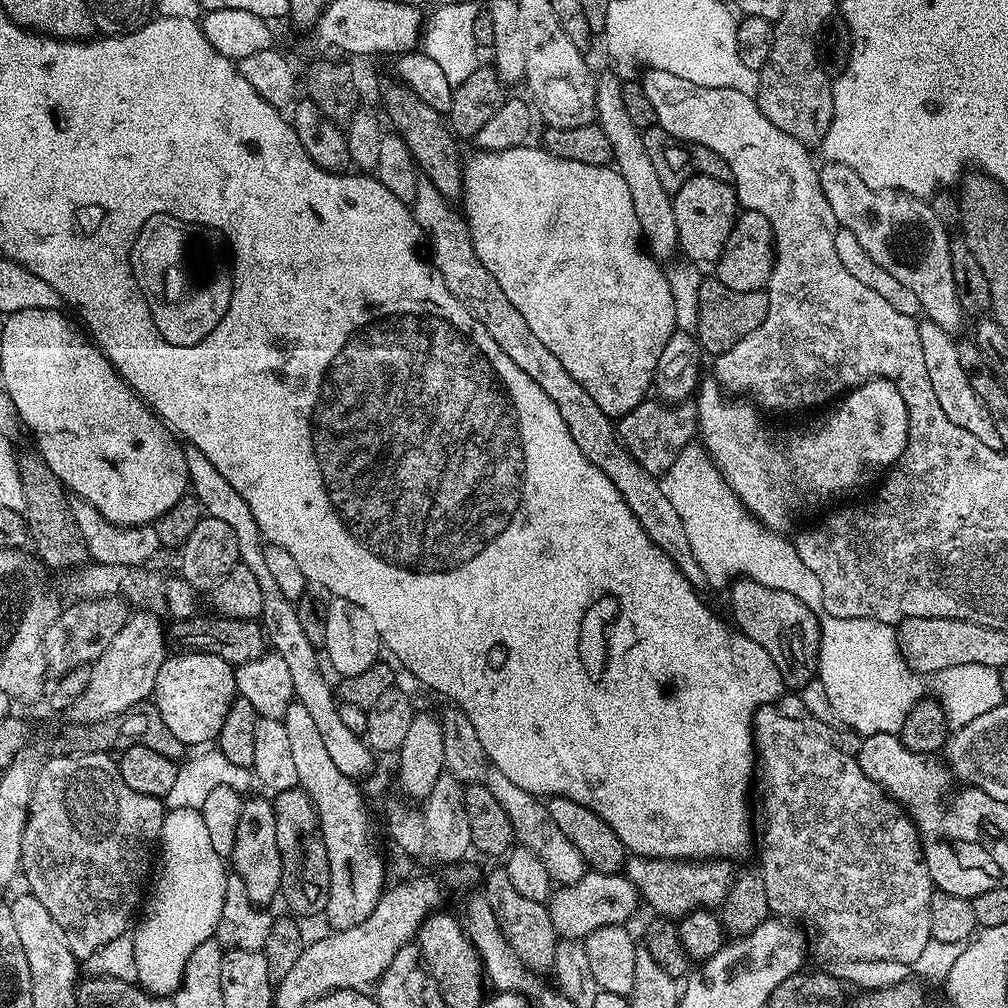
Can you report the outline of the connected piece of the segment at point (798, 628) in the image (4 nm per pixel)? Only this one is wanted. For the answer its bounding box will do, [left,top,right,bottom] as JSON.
[730,578,820,690]

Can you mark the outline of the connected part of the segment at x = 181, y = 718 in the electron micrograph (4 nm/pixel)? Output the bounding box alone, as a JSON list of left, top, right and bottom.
[152,652,237,746]

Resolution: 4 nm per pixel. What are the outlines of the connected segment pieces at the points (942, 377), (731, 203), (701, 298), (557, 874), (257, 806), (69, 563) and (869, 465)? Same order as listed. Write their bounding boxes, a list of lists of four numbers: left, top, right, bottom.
[[918,318,1000,448],[672,176,738,265],[694,278,770,358],[482,770,586,886],[230,796,282,906],[18,450,89,570],[694,378,908,534]]

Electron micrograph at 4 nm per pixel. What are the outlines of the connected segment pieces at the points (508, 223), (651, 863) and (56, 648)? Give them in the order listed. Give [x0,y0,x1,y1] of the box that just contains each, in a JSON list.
[[462,146,678,418],[623,855,734,918],[44,596,130,674]]

